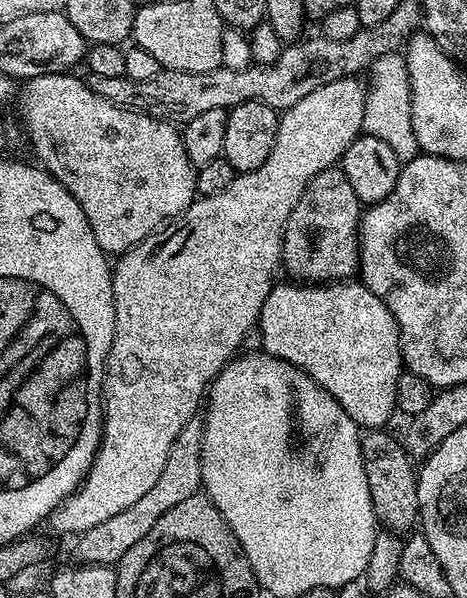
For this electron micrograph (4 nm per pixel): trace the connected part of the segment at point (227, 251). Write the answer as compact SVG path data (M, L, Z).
M360 77L340 78L331 80L331 84L323 84L315 88L315 92L310 92L299 100L290 110L284 111L279 117L279 128L275 132L275 144L271 147L271 156L246 174L238 174L235 180L223 192L215 192L198 197L188 208L175 220L177 230L173 228L161 228L156 232L148 234L138 246L132 246L124 254L116 259L112 267L113 275L113 307L115 308L115 332L113 333L113 343L109 349L109 355L105 361L105 380L101 383L103 395L103 421L101 424L101 442L97 446L97 455L93 458L93 467L85 475L84 482L49 515L47 526L50 526L57 534L73 534L80 536L86 534L95 524L103 524L103 520L111 520L111 516L116 516L118 512L123 512L123 508L131 508L135 500L141 499L147 492L151 492L151 487L159 481L159 476L163 476L163 464L167 464L167 456L171 456L171 444L175 444L175 436L191 419L198 417L203 406L203 399L213 381L217 378L217 373L235 357L242 349L244 333L252 326L258 325L263 308L263 300L273 291L275 277L273 273L279 270L282 265L281 241L285 235L285 225L307 184L319 176L319 172L334 169L340 163L343 152L362 133L363 112L365 111L365 96L367 90Z

